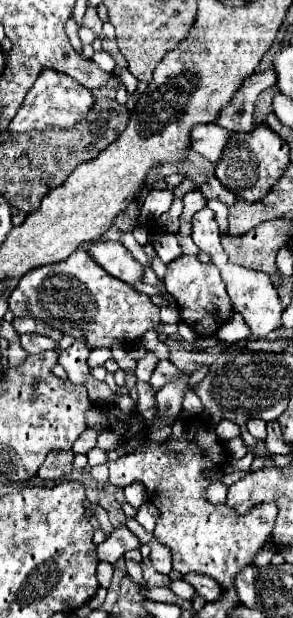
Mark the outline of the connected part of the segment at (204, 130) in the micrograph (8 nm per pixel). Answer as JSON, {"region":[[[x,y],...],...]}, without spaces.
{"region":[[[210,123],[208,127],[196,127],[196,131],[192,131],[192,149],[212,163],[218,163],[230,137],[230,131],[224,131],[224,127],[214,123]]]}

